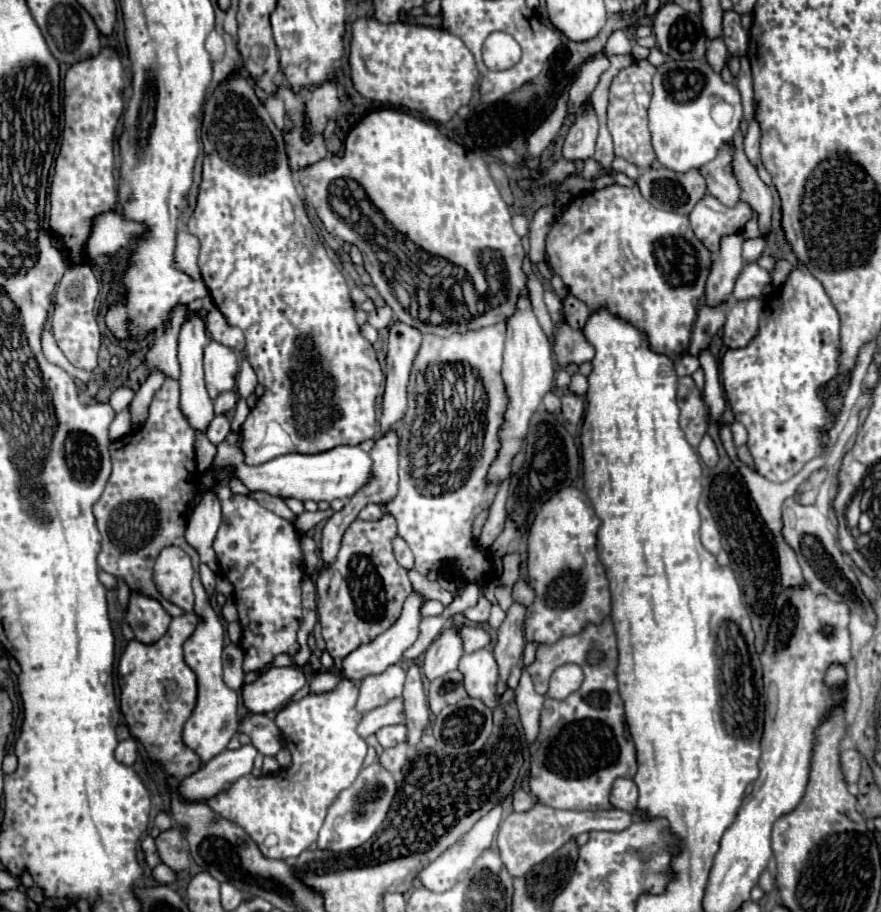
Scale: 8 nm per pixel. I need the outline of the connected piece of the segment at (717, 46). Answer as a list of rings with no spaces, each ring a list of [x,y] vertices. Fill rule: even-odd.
[[[720,36],[720,38],[714,38],[714,40],[708,42],[706,60],[710,62],[710,66],[712,66],[714,70],[722,70],[724,60],[726,60],[726,54],[728,54],[728,50],[726,50],[726,44],[724,44],[722,36]]]

